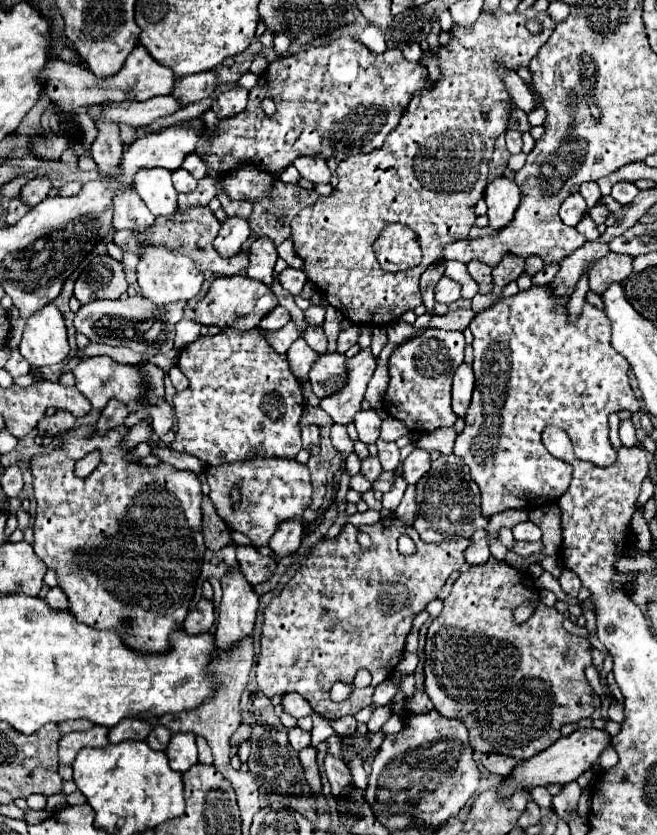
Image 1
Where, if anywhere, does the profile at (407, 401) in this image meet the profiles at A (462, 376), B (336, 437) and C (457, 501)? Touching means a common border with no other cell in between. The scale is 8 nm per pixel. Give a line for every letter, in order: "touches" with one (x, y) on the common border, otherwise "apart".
A: touches (451, 389)
B: apart
C: apart

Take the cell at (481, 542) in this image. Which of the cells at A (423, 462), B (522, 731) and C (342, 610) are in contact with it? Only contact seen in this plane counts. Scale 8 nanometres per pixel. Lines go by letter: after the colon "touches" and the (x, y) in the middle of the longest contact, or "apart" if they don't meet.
A: apart
B: touches (483, 563)
C: touches (465, 549)

